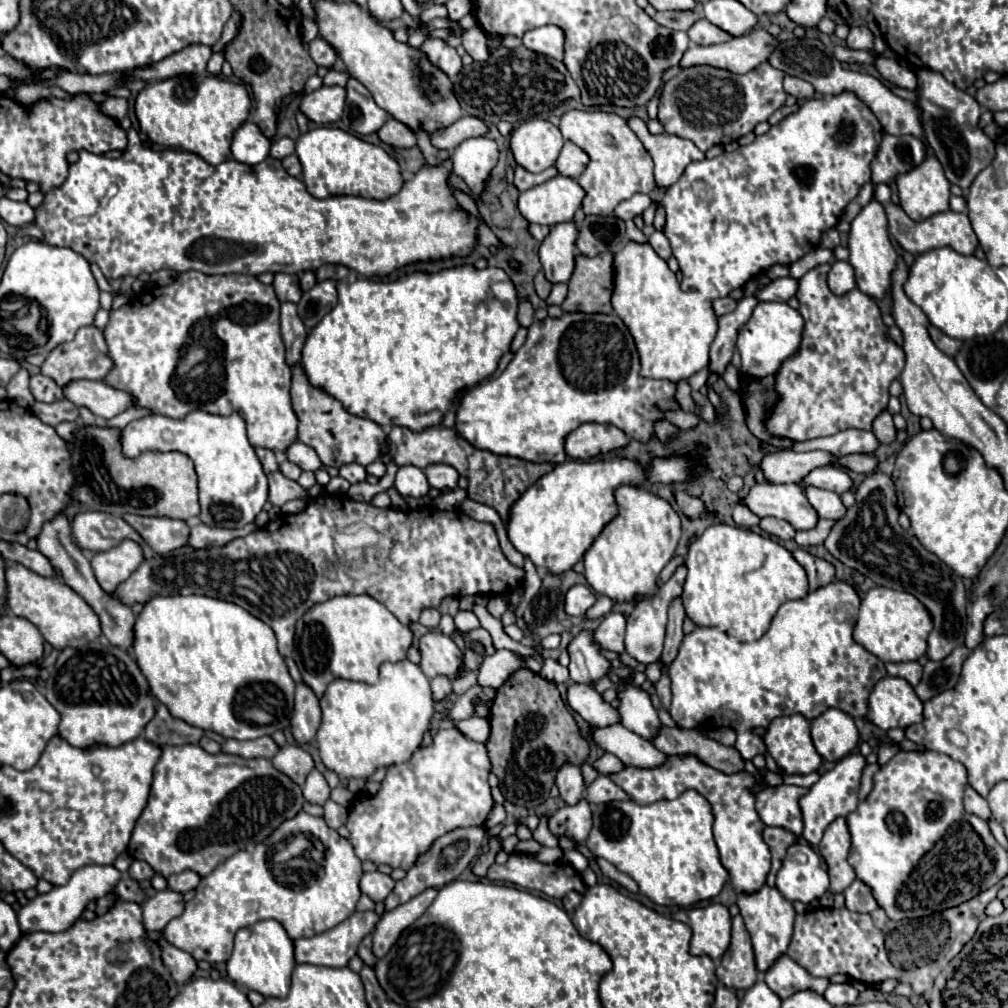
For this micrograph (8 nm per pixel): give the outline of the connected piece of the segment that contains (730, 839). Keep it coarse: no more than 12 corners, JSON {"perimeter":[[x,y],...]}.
{"perimeter":[[694,756],[612,774],[650,804],[700,792],[736,894],[766,884],[770,850],[748,788]]}

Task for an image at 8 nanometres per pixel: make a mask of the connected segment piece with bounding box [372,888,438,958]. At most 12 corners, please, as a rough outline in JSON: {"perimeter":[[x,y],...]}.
{"perimeter":[[438,890],[382,914],[374,928],[372,952],[384,958],[404,928],[434,902]]}

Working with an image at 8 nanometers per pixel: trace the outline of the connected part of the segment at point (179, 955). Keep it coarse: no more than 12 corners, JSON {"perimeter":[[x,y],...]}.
{"perimeter":[[158,938],[162,962],[178,986],[196,972],[196,960]]}

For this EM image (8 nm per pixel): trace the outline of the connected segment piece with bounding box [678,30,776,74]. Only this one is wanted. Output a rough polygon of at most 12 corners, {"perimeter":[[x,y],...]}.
{"perimeter":[[752,30],[722,44],[690,46],[678,66],[746,74],[776,40]]}

